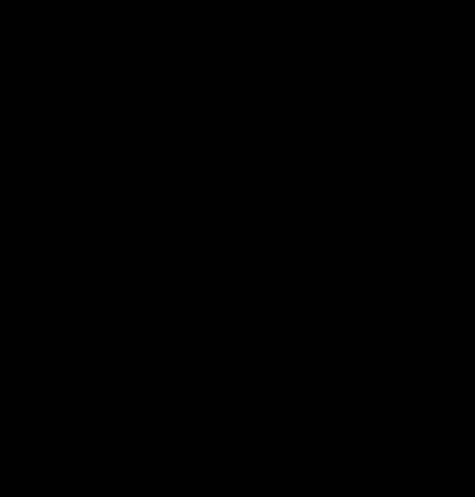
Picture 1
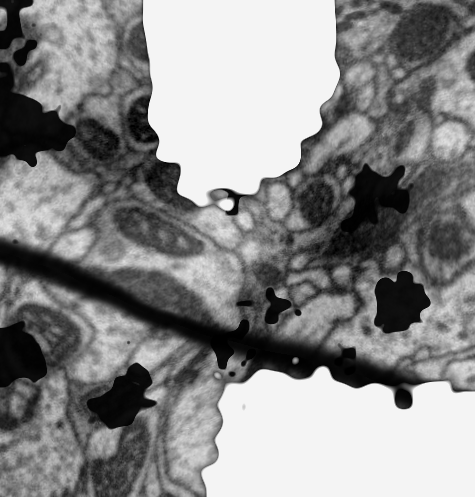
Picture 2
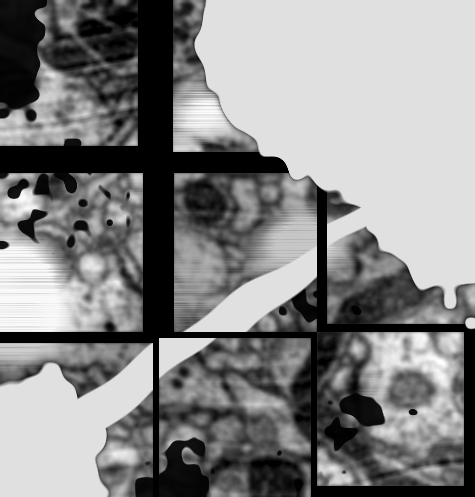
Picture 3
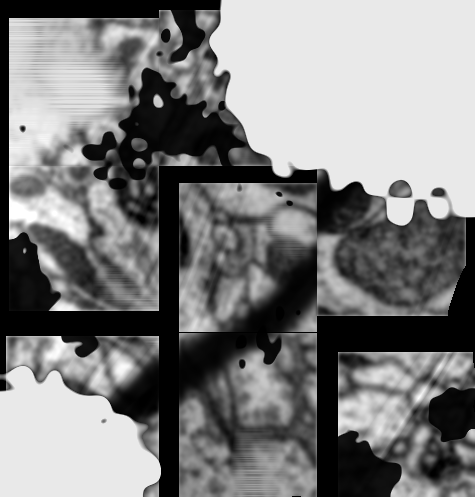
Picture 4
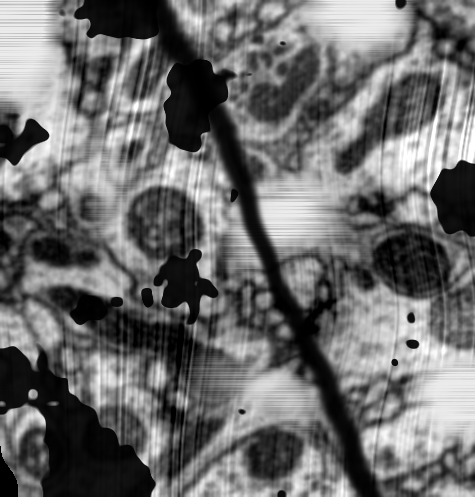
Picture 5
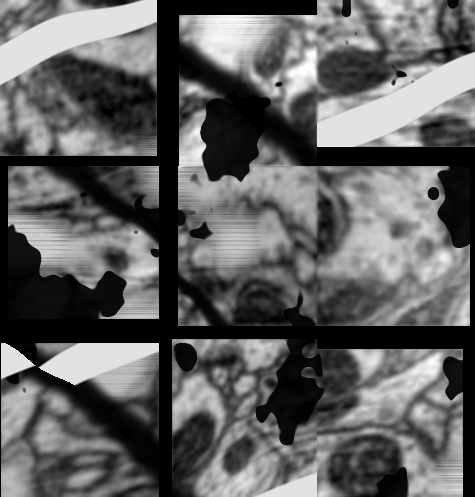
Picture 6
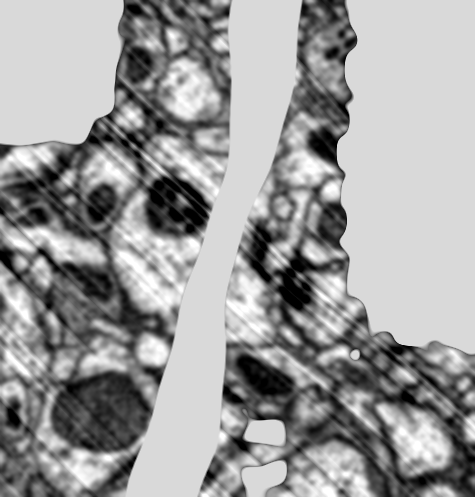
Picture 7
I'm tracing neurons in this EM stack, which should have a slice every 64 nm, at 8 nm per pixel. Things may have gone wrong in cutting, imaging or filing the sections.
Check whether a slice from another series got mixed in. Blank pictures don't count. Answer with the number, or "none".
none

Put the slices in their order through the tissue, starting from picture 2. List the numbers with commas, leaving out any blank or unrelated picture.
2, 6, 3, 5, 4, 7

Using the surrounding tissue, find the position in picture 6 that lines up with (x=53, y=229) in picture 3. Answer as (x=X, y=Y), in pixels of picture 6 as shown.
(x=252, y=281)

